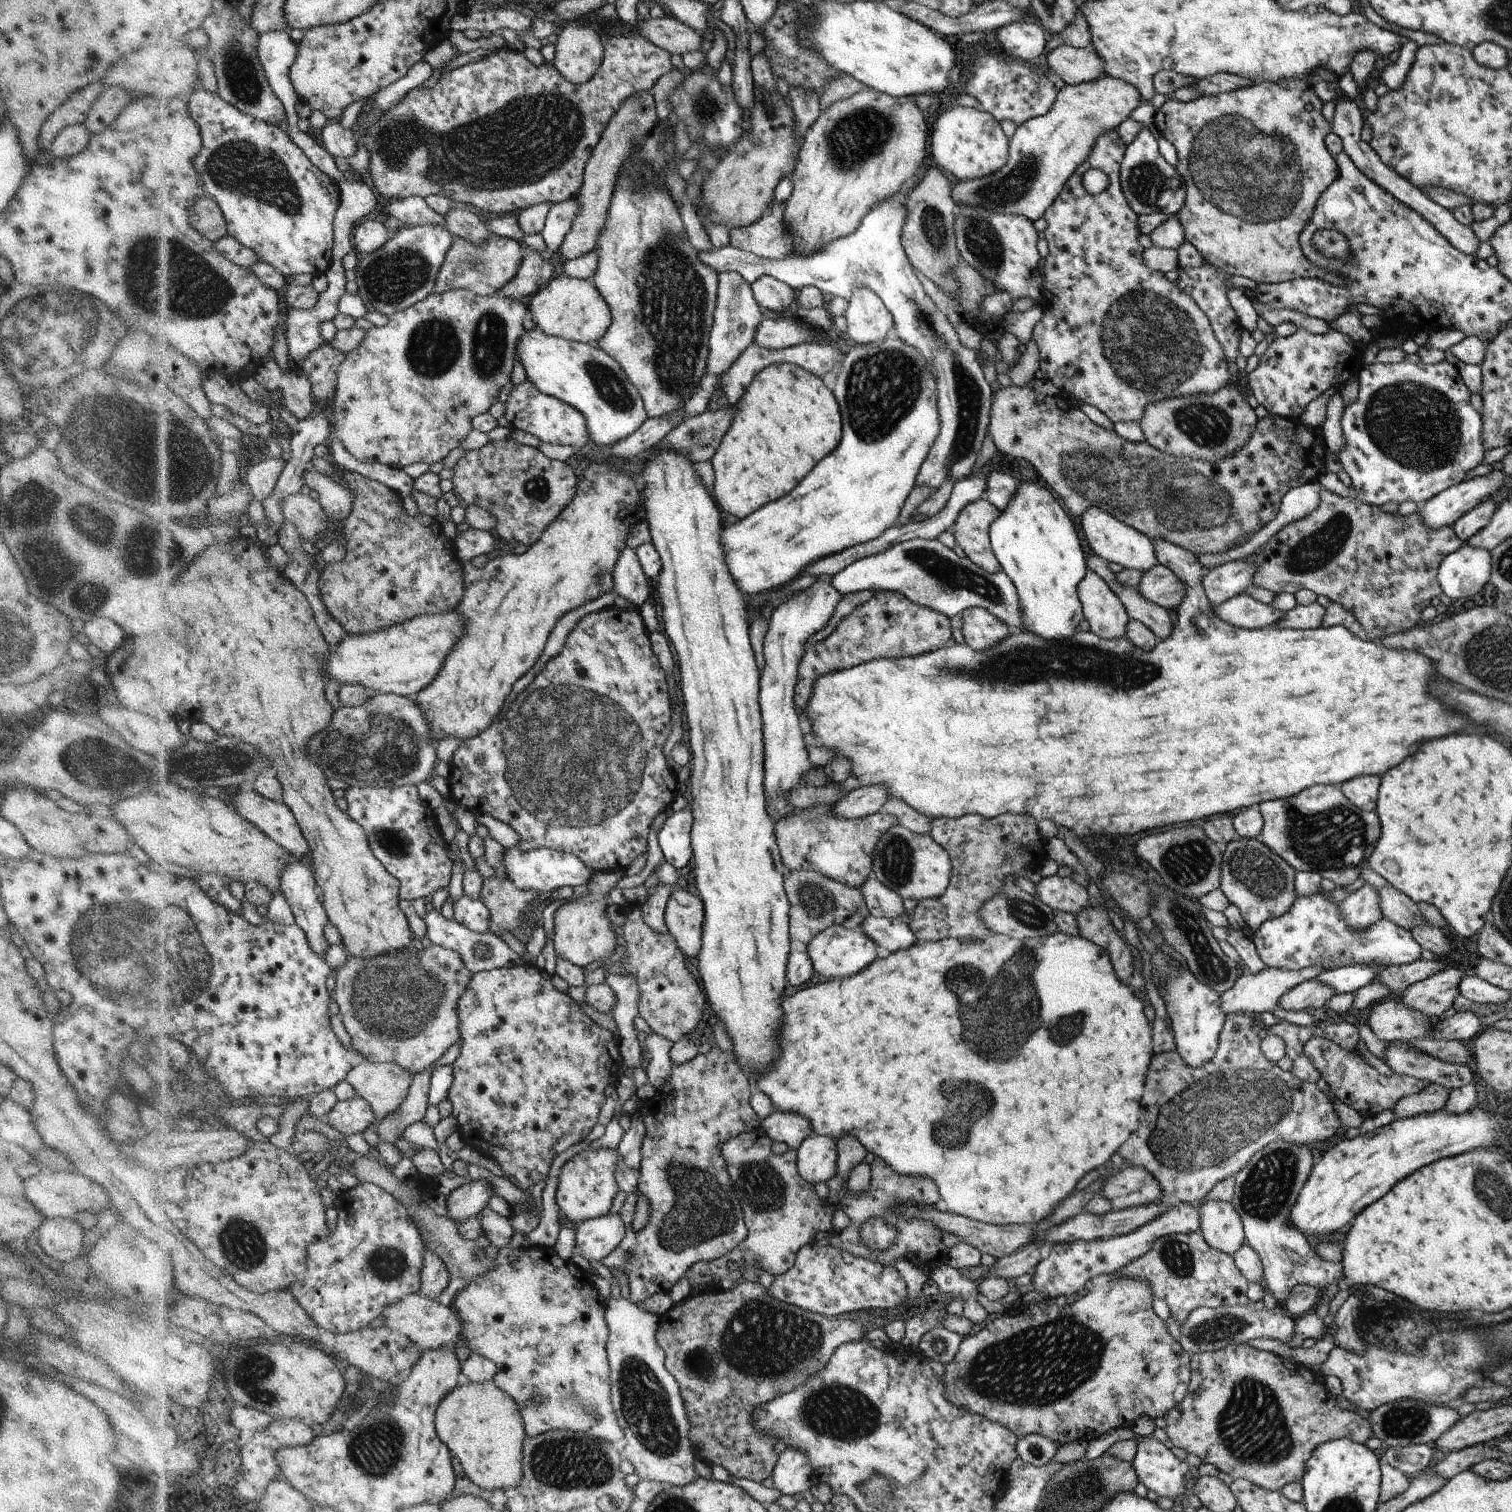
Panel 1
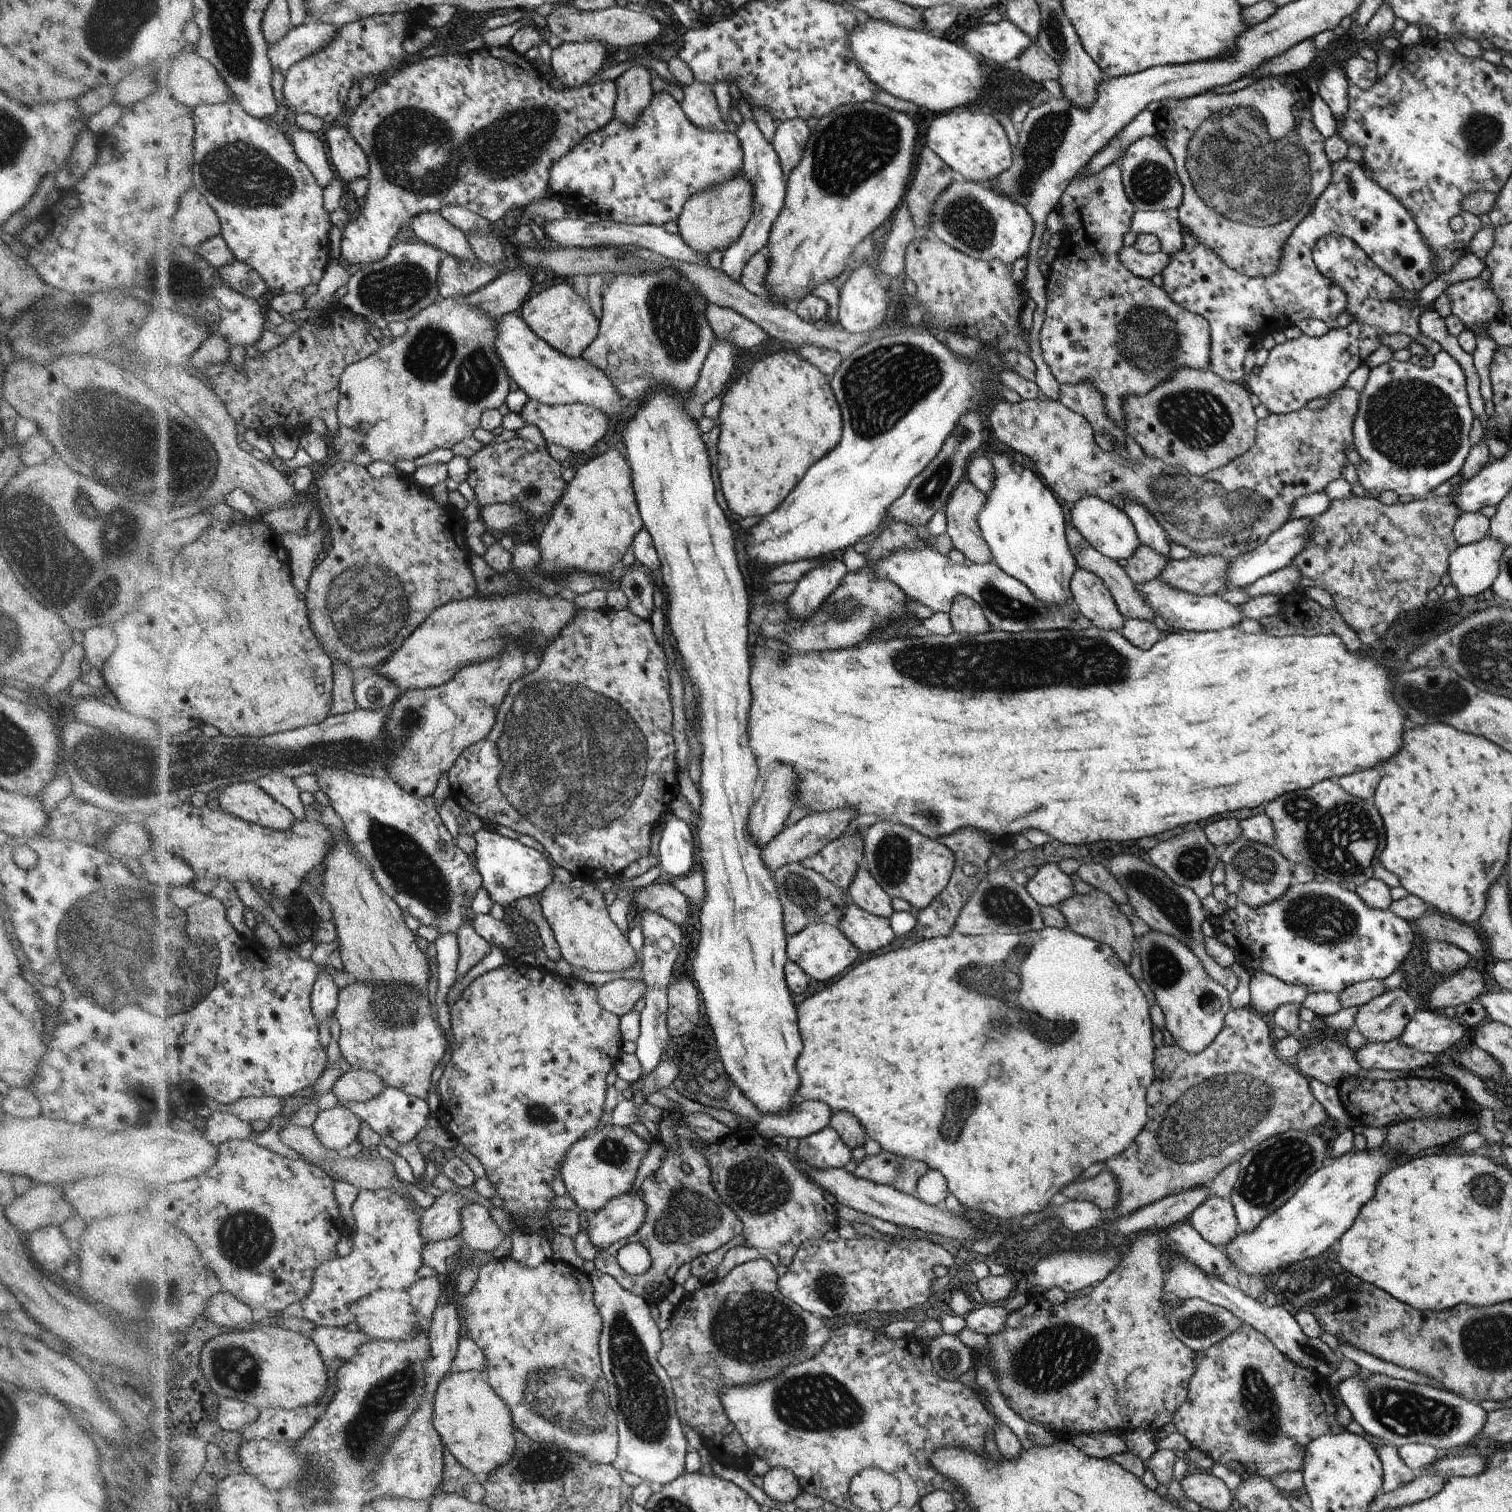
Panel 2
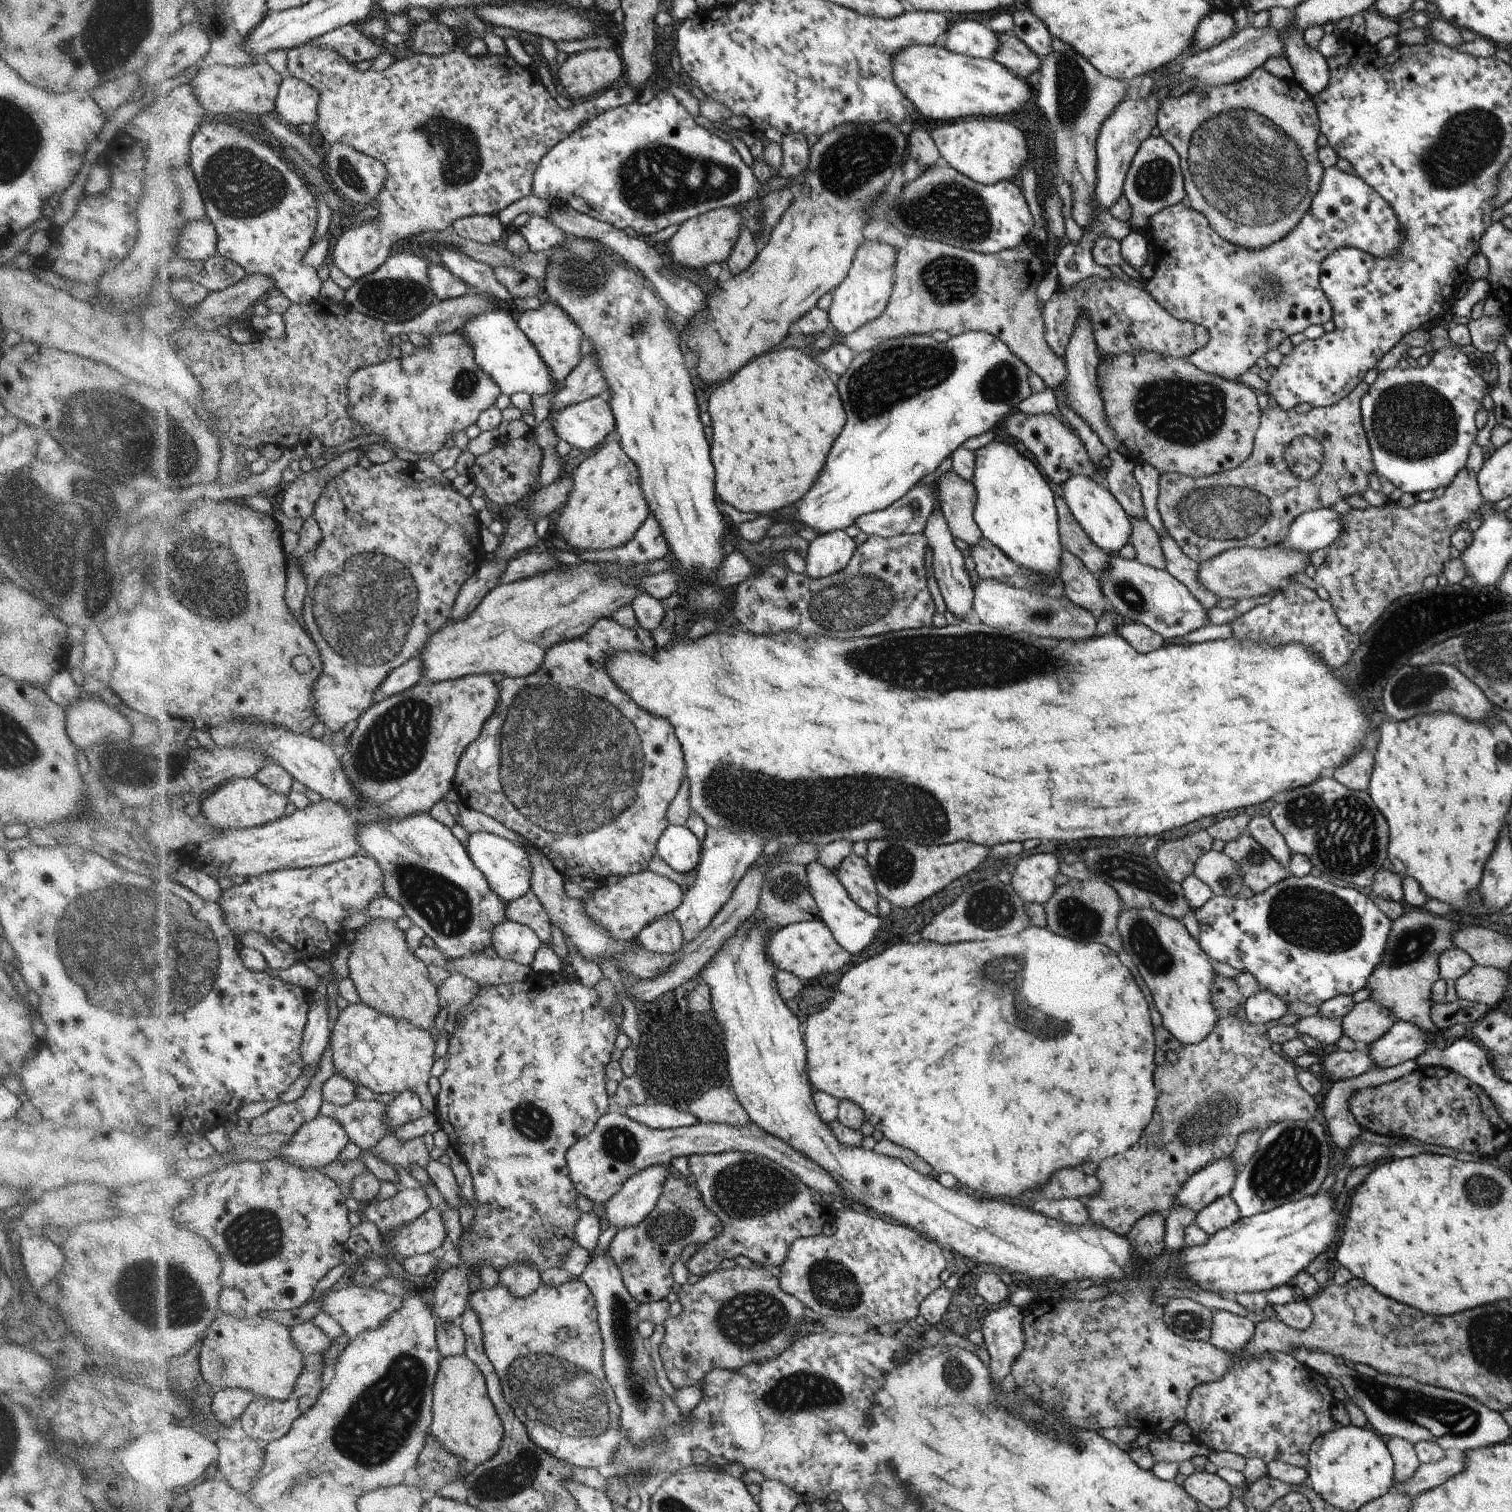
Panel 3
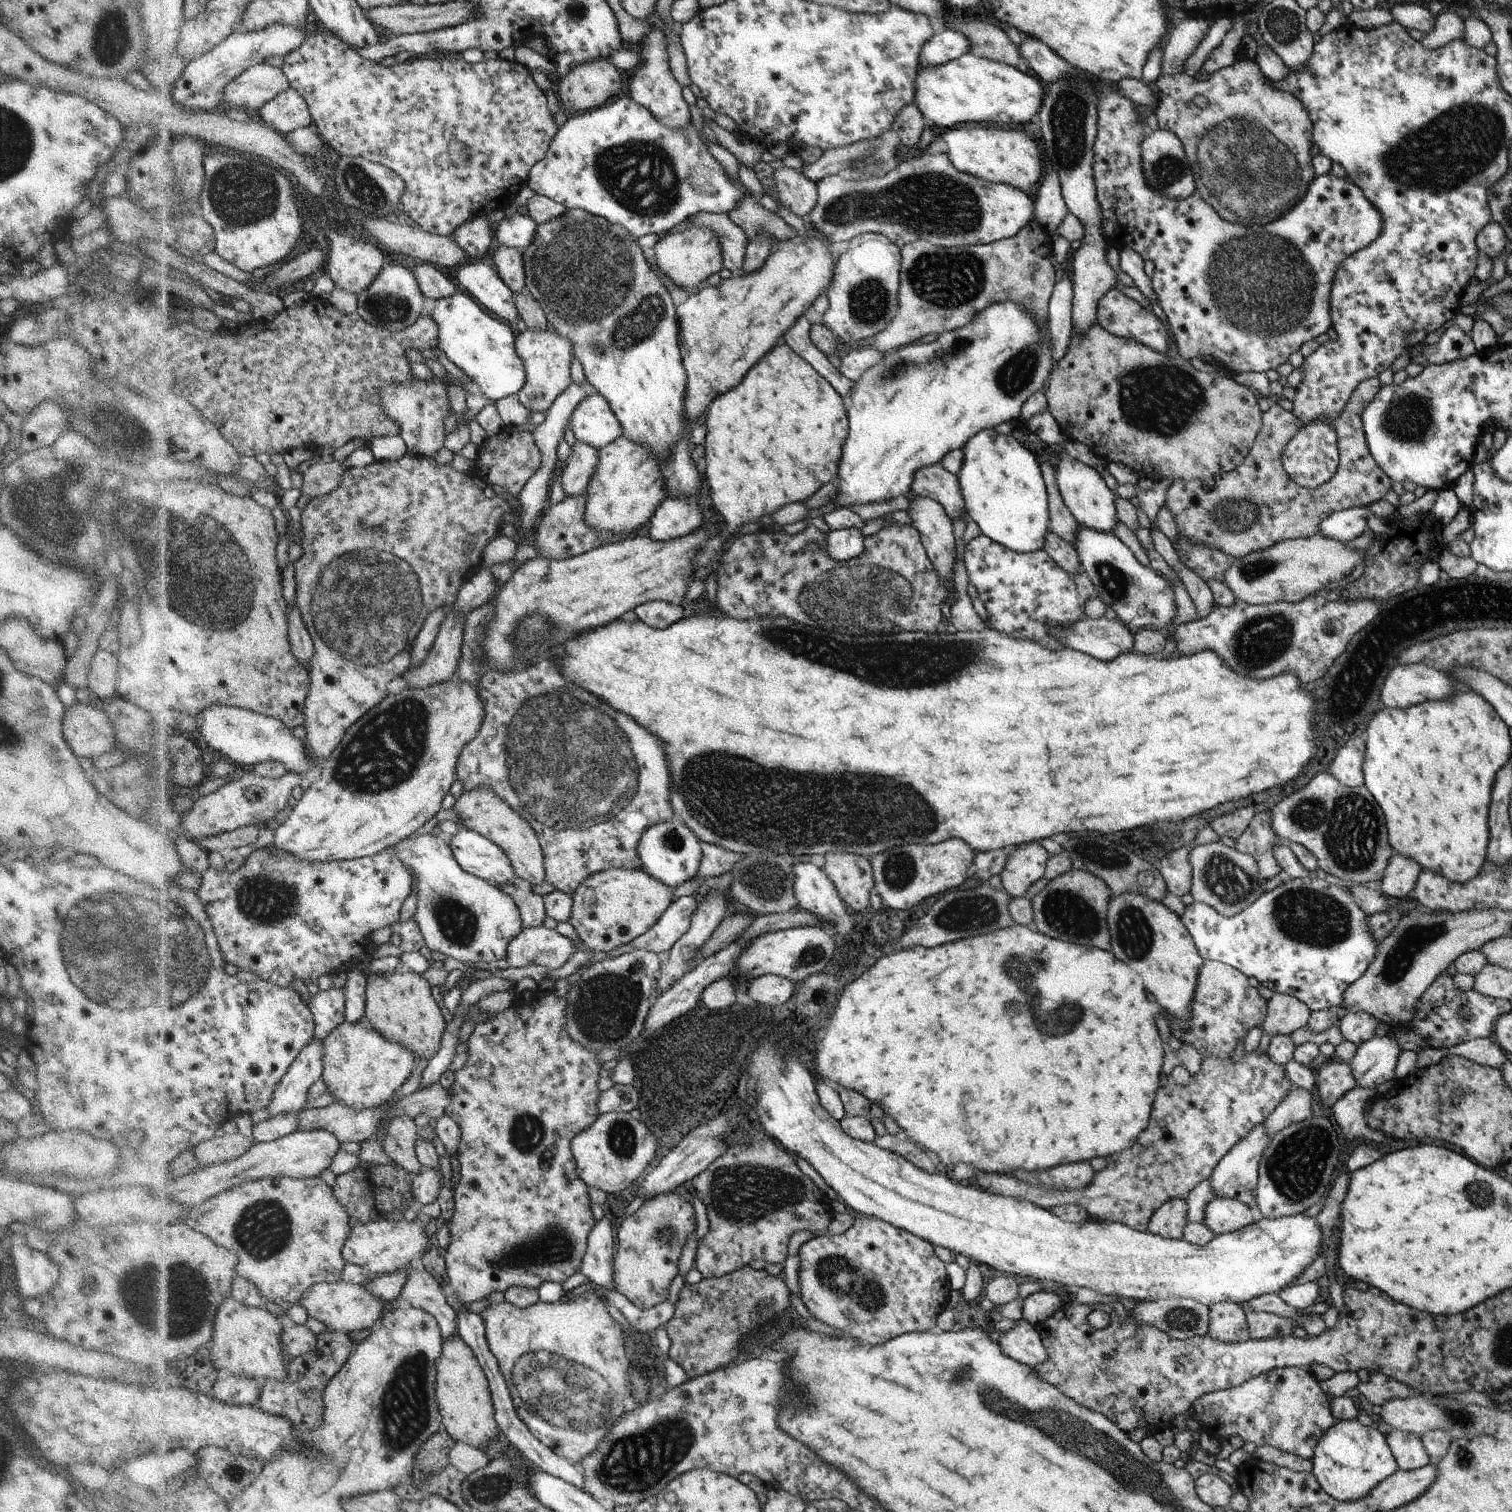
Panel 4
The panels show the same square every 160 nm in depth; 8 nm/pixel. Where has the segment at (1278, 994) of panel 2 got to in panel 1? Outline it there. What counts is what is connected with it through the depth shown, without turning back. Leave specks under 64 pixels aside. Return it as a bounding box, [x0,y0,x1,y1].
[1212,926,1384,993]

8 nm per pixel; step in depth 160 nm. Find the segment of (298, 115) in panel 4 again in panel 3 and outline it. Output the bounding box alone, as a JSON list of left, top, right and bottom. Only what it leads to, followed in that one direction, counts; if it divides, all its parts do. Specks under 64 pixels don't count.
[277,74,321,128]

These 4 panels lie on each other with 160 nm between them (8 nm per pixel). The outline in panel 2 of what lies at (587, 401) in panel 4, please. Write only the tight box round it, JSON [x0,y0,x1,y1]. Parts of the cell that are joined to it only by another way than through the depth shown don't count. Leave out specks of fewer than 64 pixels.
[520,398,611,452]

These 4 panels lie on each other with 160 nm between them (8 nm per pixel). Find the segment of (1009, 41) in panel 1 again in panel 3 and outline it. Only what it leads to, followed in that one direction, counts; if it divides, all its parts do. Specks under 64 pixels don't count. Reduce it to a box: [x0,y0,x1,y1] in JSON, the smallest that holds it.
[944,20,1000,59]

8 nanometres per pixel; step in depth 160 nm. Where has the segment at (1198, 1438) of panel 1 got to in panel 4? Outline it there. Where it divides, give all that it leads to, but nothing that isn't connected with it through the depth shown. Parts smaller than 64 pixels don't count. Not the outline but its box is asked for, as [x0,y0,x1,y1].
[1192,1303,1334,1459]

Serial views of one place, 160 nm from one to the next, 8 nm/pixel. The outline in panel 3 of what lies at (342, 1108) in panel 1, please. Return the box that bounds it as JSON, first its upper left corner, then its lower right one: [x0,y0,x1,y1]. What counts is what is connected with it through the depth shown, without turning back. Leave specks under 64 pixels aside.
[278,1115,350,1169]

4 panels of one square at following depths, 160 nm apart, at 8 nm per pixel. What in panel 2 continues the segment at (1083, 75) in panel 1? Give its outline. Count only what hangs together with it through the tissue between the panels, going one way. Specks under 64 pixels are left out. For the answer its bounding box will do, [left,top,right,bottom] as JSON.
[1018,42,1059,83]

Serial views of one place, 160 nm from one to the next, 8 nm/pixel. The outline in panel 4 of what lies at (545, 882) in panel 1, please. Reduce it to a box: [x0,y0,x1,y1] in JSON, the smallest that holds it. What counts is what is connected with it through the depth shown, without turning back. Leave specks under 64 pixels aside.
[448,826,518,886]

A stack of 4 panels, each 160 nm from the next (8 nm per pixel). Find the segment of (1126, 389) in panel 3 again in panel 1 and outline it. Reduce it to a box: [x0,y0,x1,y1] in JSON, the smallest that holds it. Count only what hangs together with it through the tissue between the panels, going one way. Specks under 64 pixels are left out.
[1138,381,1259,463]

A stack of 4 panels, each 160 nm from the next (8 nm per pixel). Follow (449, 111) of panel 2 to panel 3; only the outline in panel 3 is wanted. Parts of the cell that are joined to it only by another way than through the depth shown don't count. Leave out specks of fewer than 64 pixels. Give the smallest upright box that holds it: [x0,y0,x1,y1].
[289,43,638,280]

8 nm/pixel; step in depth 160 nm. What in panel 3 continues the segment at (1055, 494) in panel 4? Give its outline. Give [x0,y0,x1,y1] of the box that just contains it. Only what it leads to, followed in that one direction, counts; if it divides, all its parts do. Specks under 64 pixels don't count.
[1057,494,1110,576]

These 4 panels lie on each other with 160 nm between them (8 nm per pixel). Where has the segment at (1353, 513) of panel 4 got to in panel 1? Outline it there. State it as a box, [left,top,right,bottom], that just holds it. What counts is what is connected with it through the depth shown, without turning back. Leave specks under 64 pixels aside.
[1202,557,1259,605]

